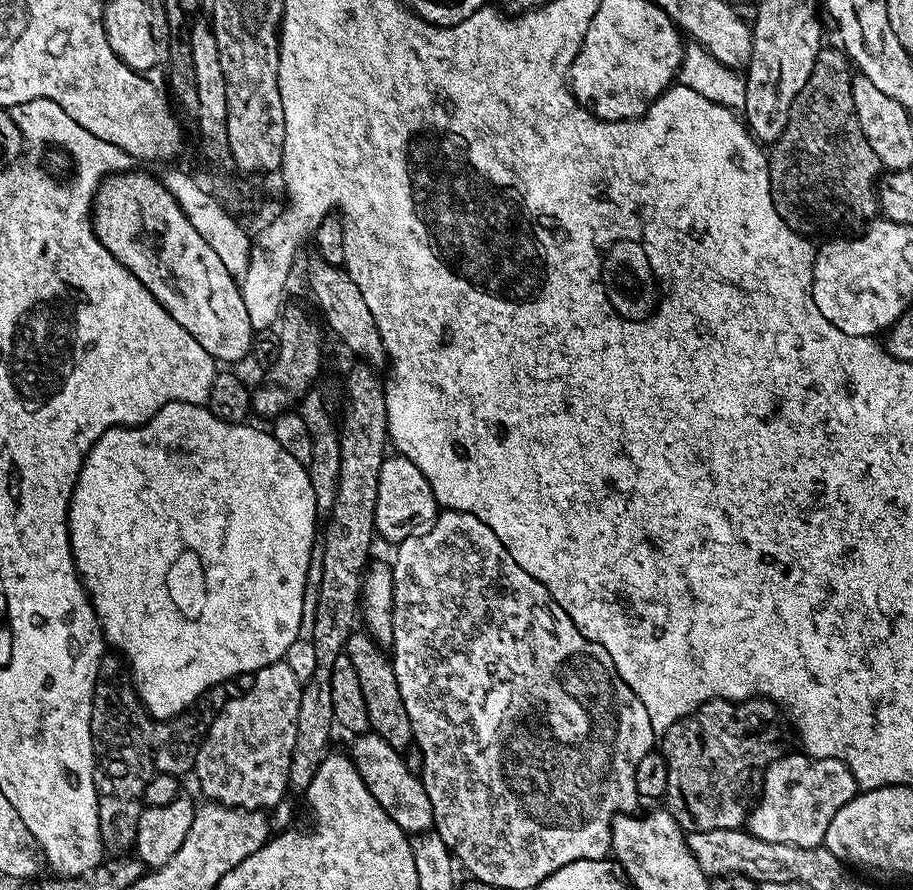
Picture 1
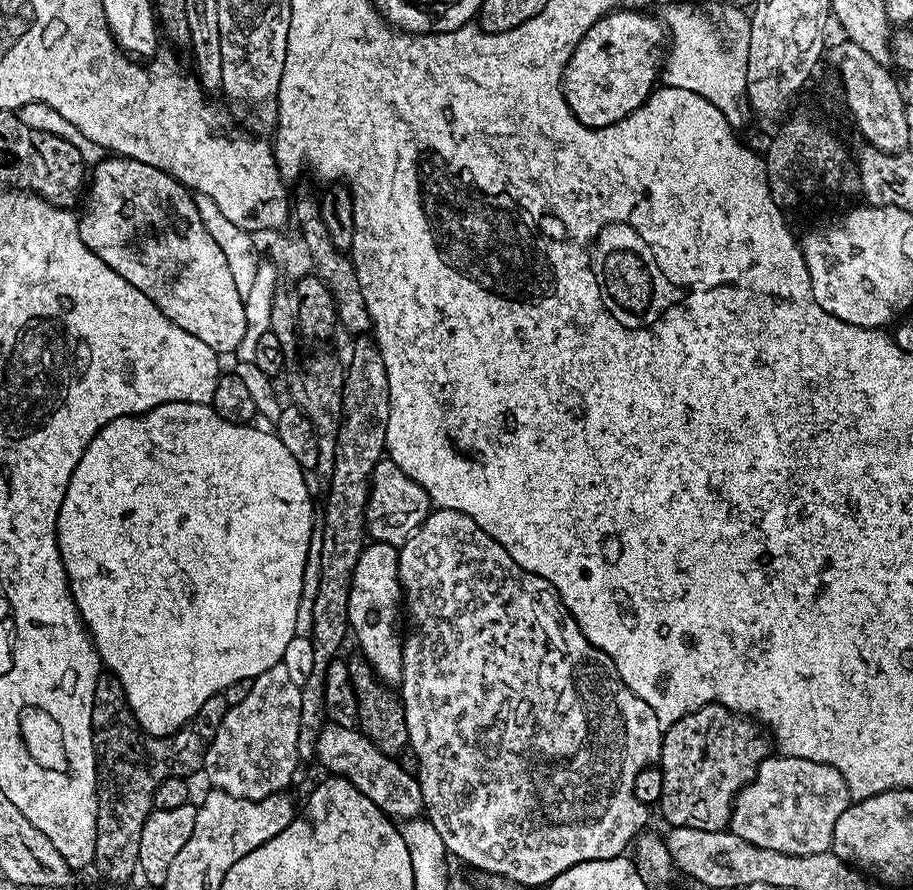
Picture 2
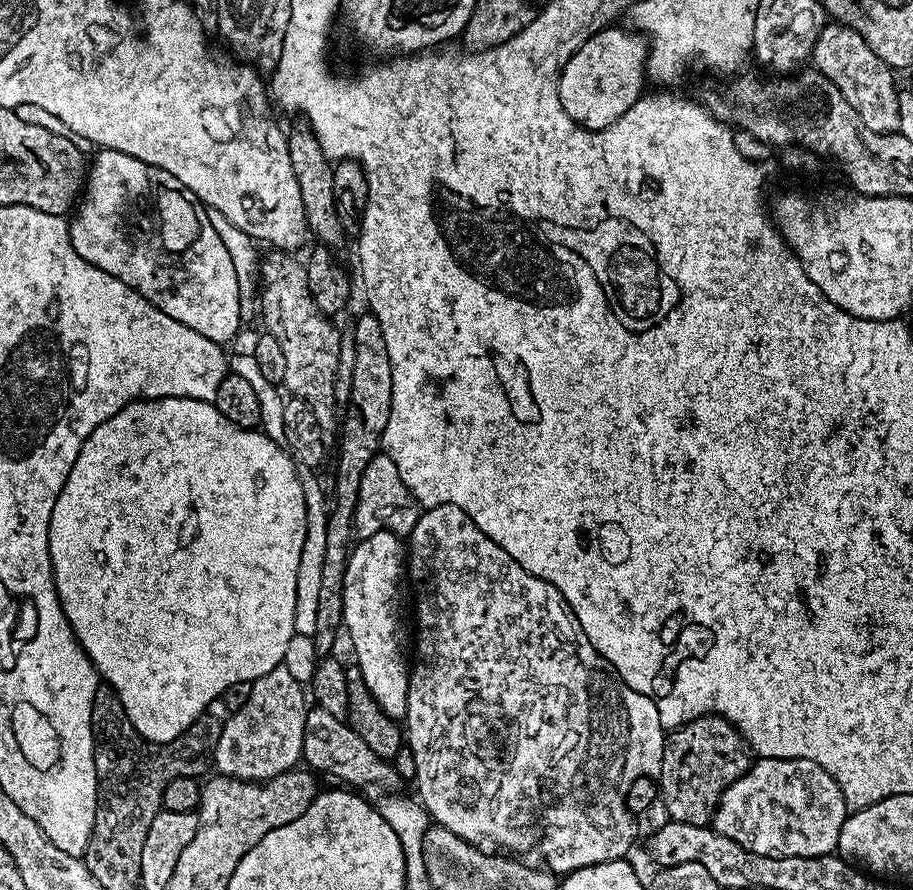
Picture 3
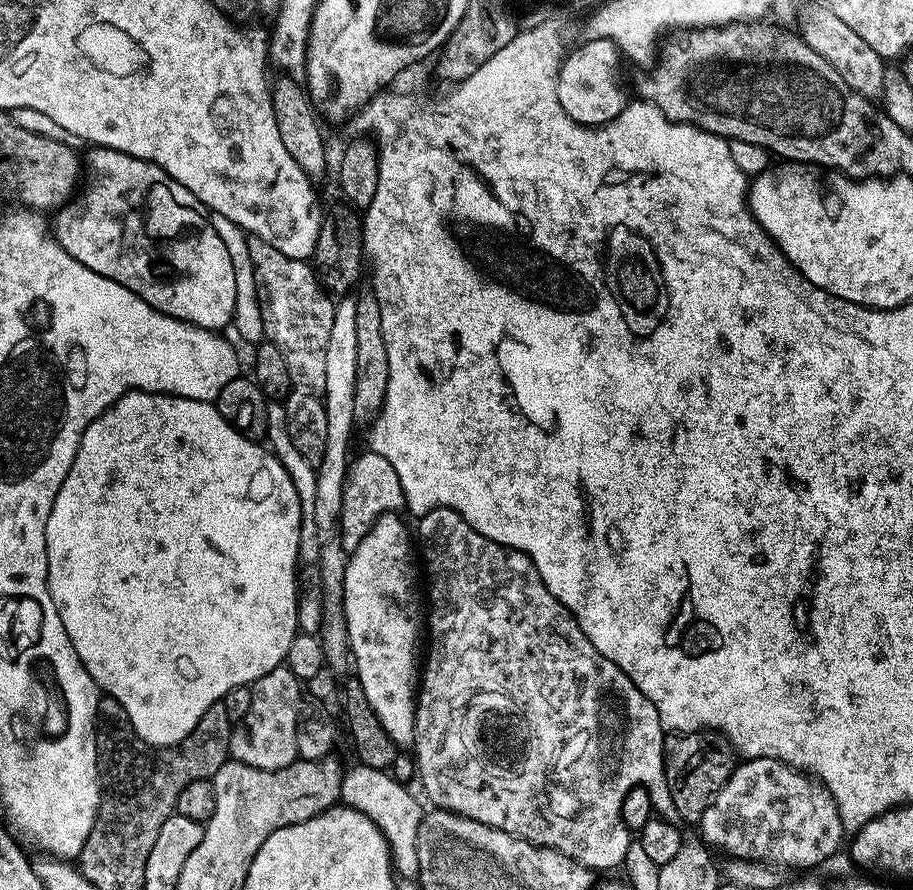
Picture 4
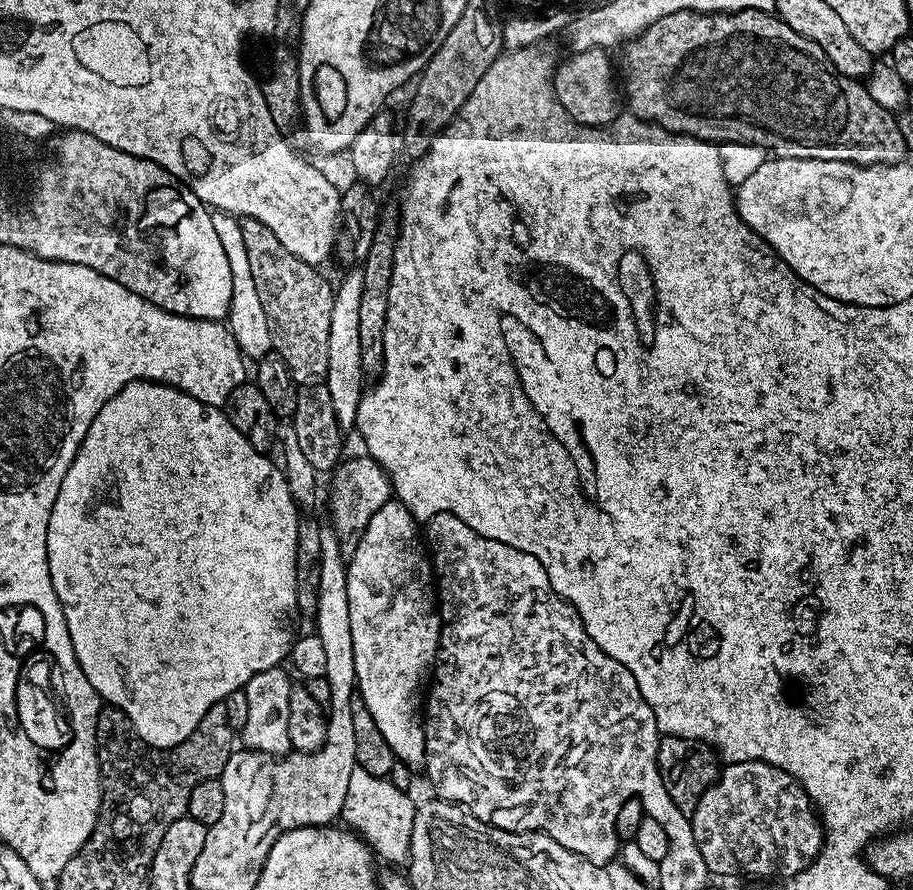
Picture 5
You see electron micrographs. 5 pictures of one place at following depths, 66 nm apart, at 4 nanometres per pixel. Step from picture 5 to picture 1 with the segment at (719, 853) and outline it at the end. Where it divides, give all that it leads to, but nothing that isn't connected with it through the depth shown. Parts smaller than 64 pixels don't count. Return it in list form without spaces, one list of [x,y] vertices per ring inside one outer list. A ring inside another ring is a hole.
[[[803,751],[785,754],[768,767],[760,791],[751,805],[747,831],[762,842],[782,842],[799,848],[821,847],[830,818],[858,795],[856,779],[850,769],[834,758],[814,758]]]

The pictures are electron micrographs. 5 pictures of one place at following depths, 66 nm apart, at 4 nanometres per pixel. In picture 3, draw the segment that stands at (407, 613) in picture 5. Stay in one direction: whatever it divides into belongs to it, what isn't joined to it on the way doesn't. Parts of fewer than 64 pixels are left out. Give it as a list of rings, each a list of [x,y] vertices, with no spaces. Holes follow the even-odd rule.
[[[391,530],[370,534],[370,538],[360,540],[348,553],[348,565],[344,575],[344,622],[343,631],[348,632],[352,652],[356,655],[355,667],[362,670],[370,694],[398,722],[408,714],[408,673],[410,656],[404,653],[404,584],[406,588],[406,544]]]

